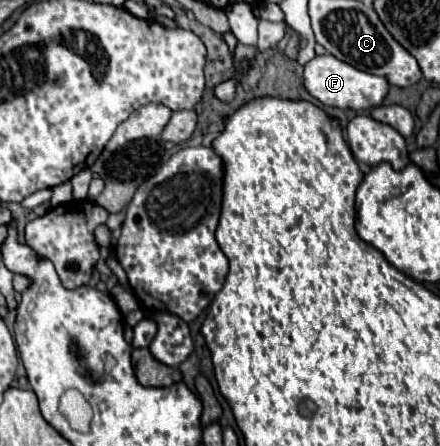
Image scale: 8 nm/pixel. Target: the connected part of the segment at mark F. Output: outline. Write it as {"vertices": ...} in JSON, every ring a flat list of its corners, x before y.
{"vertices":[[316,55,306,67,304,67,304,85,310,91,312,97,322,101,324,105,330,107,340,107,340,109,352,109,352,111,362,111,362,109,372,109,382,105,390,91,390,83,386,77,378,77,366,71,358,71,356,67,336,59,334,55]]}

